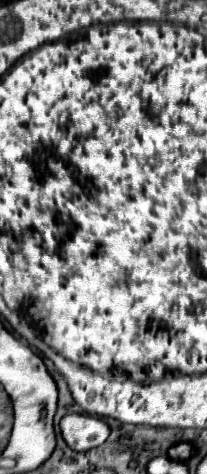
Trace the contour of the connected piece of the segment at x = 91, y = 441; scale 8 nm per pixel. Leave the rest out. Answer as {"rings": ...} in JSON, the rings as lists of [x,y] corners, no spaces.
{"rings":[[[66,414],[60,420],[64,442],[76,452],[88,452],[106,442],[110,428],[102,418],[88,414]]]}

